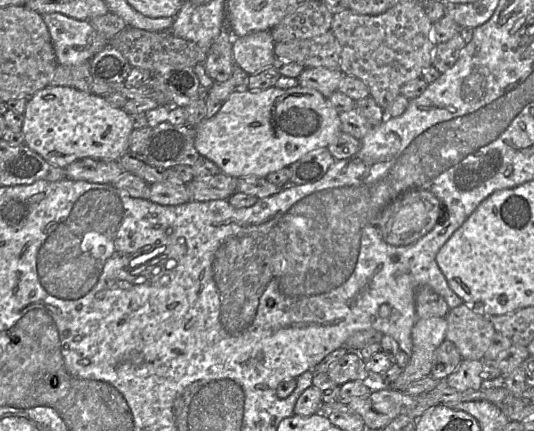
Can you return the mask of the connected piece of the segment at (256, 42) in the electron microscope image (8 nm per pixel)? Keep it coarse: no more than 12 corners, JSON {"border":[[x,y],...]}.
{"border":[[269,31],[236,37],[234,63],[249,75],[272,67]]}

